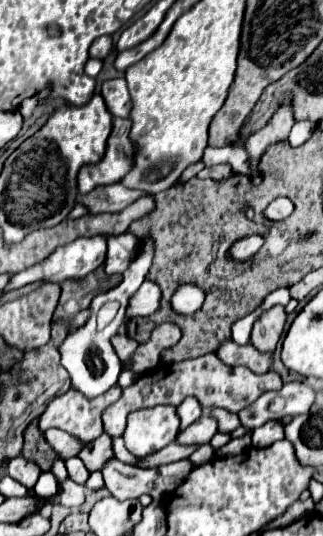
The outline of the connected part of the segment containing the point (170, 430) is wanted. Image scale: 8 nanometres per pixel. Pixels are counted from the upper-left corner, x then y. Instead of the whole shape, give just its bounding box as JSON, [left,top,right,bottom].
[124,406,180,458]

